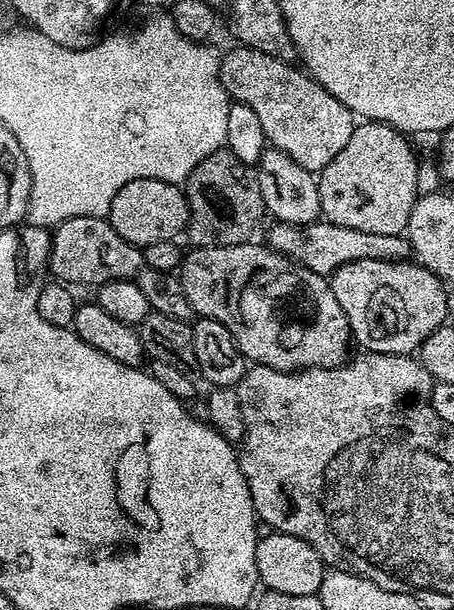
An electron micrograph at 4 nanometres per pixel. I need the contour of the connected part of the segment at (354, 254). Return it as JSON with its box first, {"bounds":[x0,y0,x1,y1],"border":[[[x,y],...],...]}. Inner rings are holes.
{"bounds":[268,220,412,276],"border":[[[325,220],[310,222],[307,226],[293,226],[287,222],[278,222],[270,230],[268,239],[270,249],[298,262],[317,274],[327,276],[344,264],[356,260],[406,260],[411,257],[412,249],[402,234],[381,234],[380,232],[360,232],[357,228],[344,228]]]}

